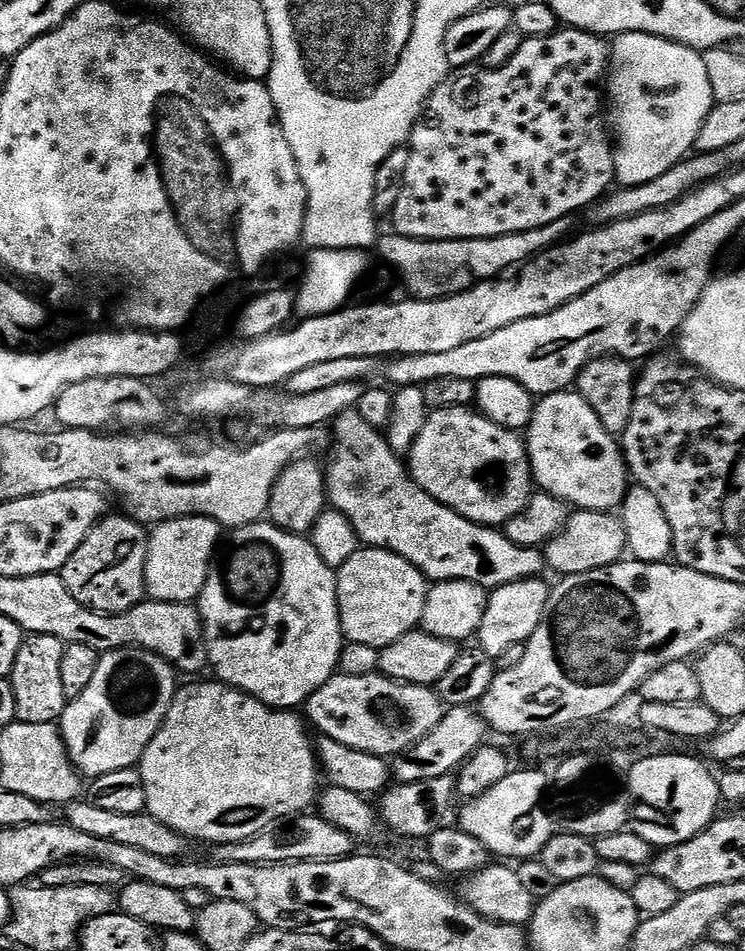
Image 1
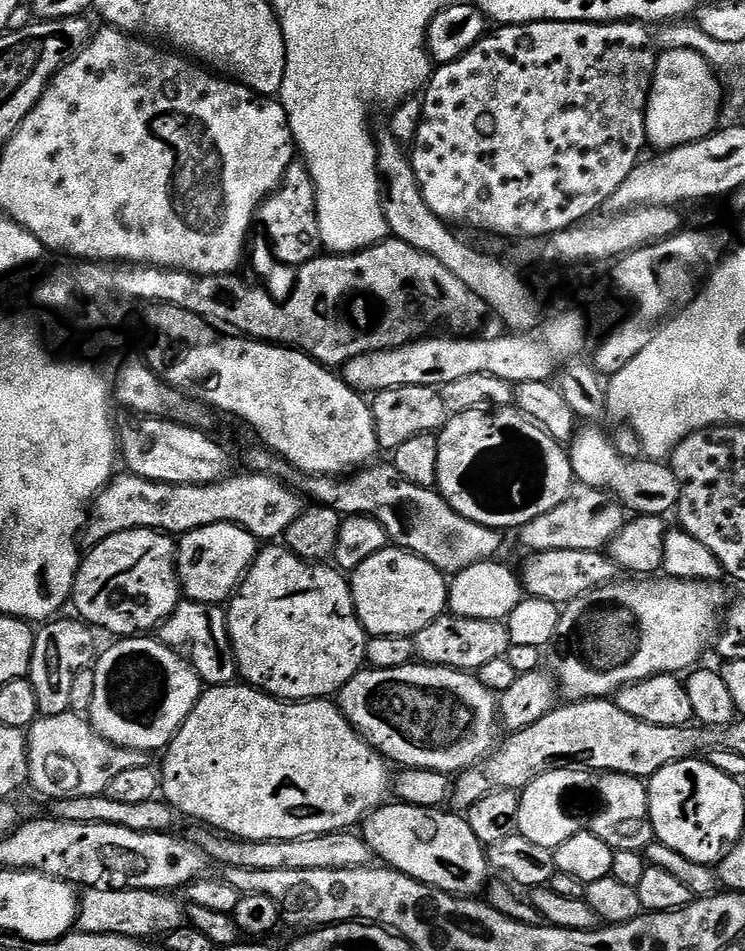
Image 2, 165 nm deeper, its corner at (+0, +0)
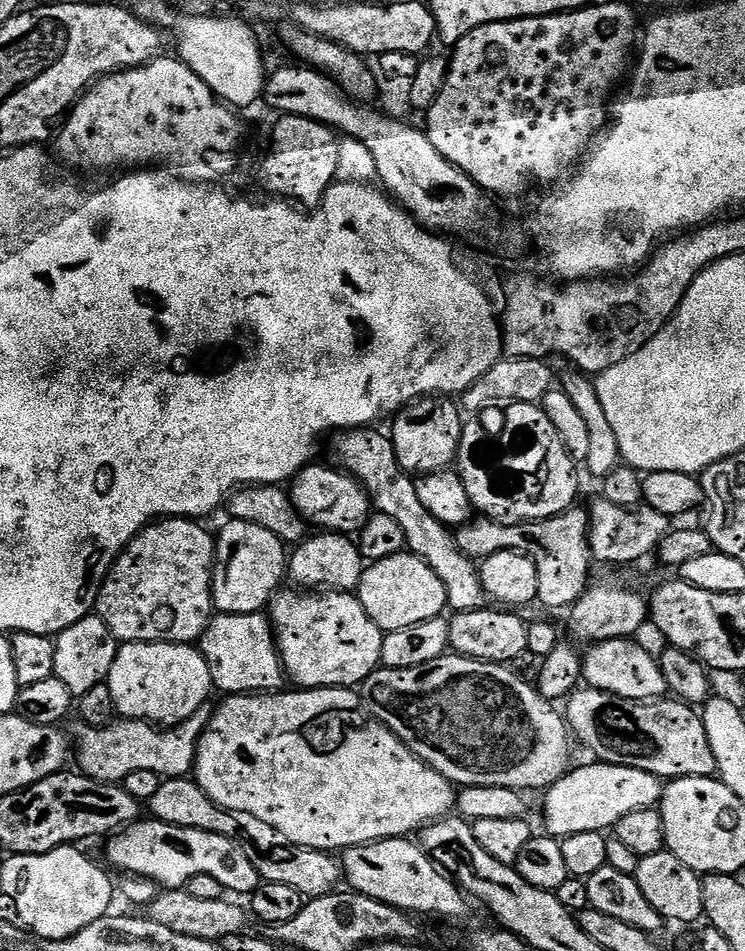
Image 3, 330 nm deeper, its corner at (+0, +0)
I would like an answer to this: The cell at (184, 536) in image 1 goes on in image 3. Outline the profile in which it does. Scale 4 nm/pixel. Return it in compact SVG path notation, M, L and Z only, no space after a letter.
M229 519L216 541L216 563L212 566L212 602L217 613L264 612L286 580L286 545L270 530L250 522Z

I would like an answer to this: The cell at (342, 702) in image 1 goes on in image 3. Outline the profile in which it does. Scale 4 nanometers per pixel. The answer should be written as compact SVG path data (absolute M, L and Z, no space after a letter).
M445 654L439 660L423 664L417 668L385 668L381 666L364 679L362 699L368 705L372 715L377 716L419 760L423 760L434 771L440 772L448 780L451 780L453 785L466 788L502 786L503 788L515 788L517 790L525 790L524 788L547 790L552 785L559 783L570 772L570 763L568 764L570 729L565 717L561 713L560 716L556 713L557 705L540 695L531 683L528 685L522 677L515 676L511 672L512 670L511 667L502 664L488 664L484 660L471 660L469 656L457 656L455 654Z

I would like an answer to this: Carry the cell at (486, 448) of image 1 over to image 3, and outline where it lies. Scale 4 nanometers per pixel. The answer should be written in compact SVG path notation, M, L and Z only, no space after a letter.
M513 403L513 404L512 404L512 405L511 405L511 408L510 408L510 411L512 411L512 413L510 413L510 414L509 414L509 416L508 416L508 421L506 421L506 422L505 422L505 424L504 424L504 428L505 428L505 430L506 430L506 431L508 431L508 432L504 432L504 433L502 433L502 434L501 434L501 436L500 436L500 448L501 448L501 450L502 450L502 451L504 451L504 452L508 452L508 451L510 451L510 450L511 450L511 448L512 448L512 464L511 464L511 462L510 462L510 461L508 461L508 460L500 460L500 448L499 448L499 446L498 446L498 445L496 445L496 444L495 444L495 442L494 442L494 441L492 441L492 440L488 440L488 436L487 436L487 434L486 434L486 433L484 433L484 428L483 428L483 426L482 426L482 425L480 425L480 424L468 424L468 423L465 423L465 424L464 424L464 425L463 425L463 427L461 427L461 429L460 429L460 445L459 445L459 446L458 446L458 450L457 450L457 451L456 451L456 458L455 458L455 461L454 461L454 468L455 468L455 471L457 471L457 472L459 472L459 474L460 474L460 477L461 477L461 478L462 478L462 482L463 482L463 483L464 483L464 485L465 485L465 486L466 486L466 494L470 494L470 502L471 502L471 503L472 503L472 506L473 506L473 509L475 509L475 511L476 511L476 512L477 512L477 513L480 513L480 514L483 514L483 515L484 515L484 516L485 516L485 517L487 517L487 519L489 519L489 520L496 520L496 521L498 521L498 522L499 522L499 524L527 524L527 523L528 523L528 521L530 521L530 520L549 520L549 518L551 518L551 516L561 516L561 514L563 514L563 512L565 512L565 510L566 510L566 509L567 509L567 508L571 508L571 507L573 507L573 505L575 505L575 504L576 504L576 503L577 503L577 500L576 500L576 468L578 468L578 464L577 464L577 461L575 461L575 460L573 460L573 458L572 458L572 455L571 455L571 454L570 454L570 453L569 453L569 452L568 452L568 447L567 447L567 446L566 446L566 445L564 445L564 442L563 442L563 440L561 440L561 438L560 438L560 435L559 435L559 434L558 434L558 430L554 430L554 426L553 426L553 425L552 425L552 423L551 423L551 422L550 422L550 418L546 418L546 414L545 414L545 413L544 413L544 409L543 409L543 407L541 407L541 405L540 405L540 404L518 404L518 403Z

